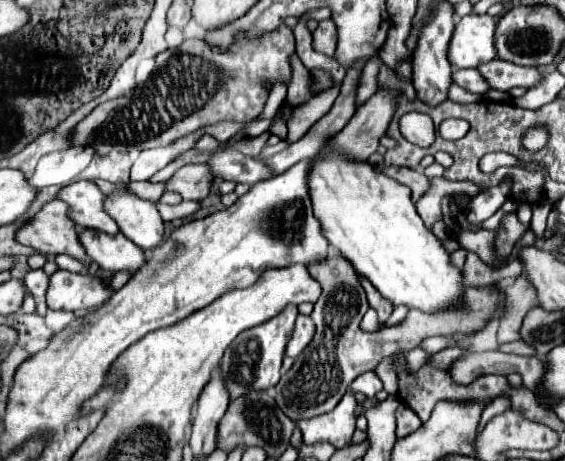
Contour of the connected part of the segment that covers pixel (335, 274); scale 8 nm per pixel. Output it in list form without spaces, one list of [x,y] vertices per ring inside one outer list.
[[[335,256],[319,264],[309,266],[309,274],[321,284],[323,292],[315,302],[311,320],[315,322],[315,338],[299,354],[287,374],[281,376],[275,386],[275,402],[293,422],[307,420],[325,412],[331,412],[349,384],[363,372],[375,370],[375,366],[395,352],[409,352],[417,348],[429,336],[455,336],[473,334],[483,330],[499,314],[501,298],[497,296],[497,286],[491,288],[465,288],[463,290],[463,310],[441,310],[439,314],[423,314],[421,310],[409,310],[407,318],[393,327],[384,327],[378,332],[363,332],[359,322],[367,312],[369,304],[365,290],[361,288],[355,268],[343,258]]]

